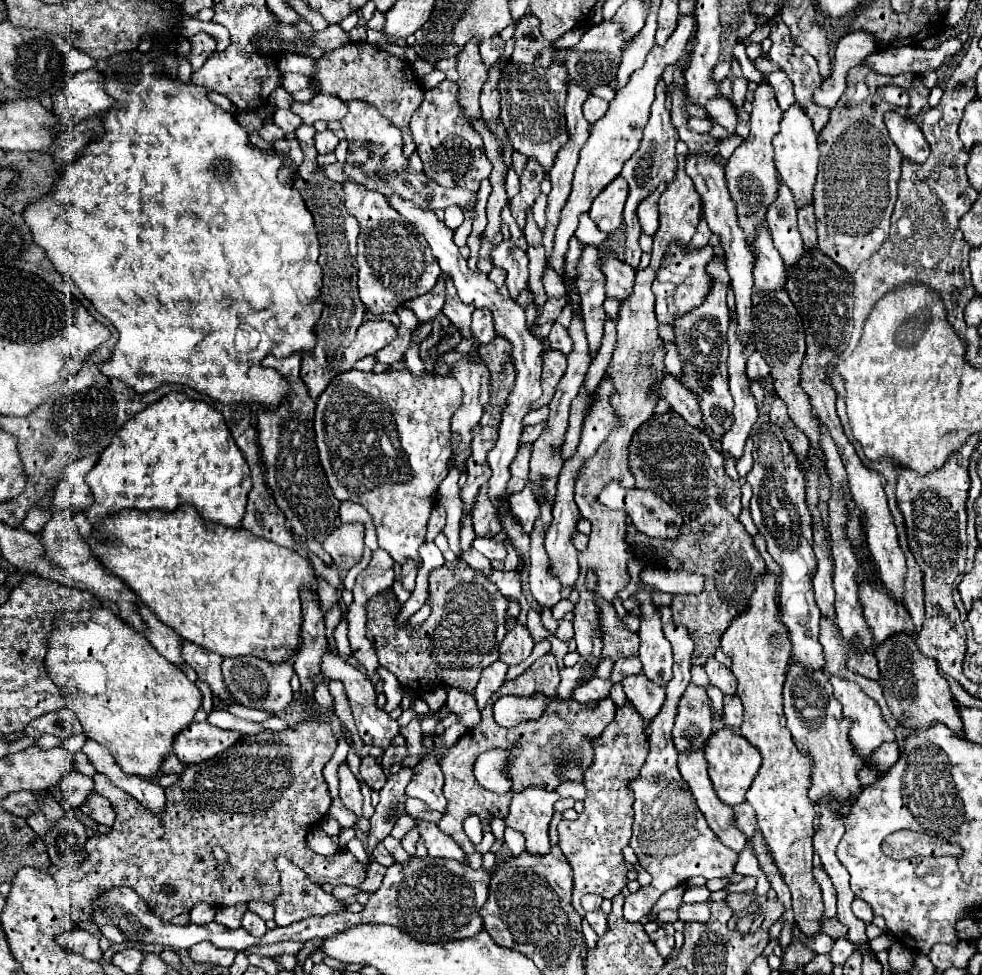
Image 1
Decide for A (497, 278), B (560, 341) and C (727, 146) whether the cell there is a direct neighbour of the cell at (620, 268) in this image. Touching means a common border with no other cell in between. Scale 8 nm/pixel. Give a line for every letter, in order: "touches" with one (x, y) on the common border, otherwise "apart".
A: apart
B: apart
C: apart

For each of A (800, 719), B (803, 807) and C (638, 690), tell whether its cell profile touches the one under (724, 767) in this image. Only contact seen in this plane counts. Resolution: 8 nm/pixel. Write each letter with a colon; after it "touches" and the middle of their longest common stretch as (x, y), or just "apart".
A: apart
B: touches (760, 755)
C: apart

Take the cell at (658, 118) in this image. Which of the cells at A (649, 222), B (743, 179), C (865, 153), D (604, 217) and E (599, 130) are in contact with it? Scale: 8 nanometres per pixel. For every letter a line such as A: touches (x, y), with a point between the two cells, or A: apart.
A: touches (644, 198)
B: apart
C: apart
D: touches (626, 198)
E: touches (643, 127)

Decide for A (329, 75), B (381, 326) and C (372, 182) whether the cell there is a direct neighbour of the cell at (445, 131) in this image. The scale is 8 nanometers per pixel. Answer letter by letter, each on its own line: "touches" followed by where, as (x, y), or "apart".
A: touches (411, 119)
B: apart
C: touches (447, 187)

